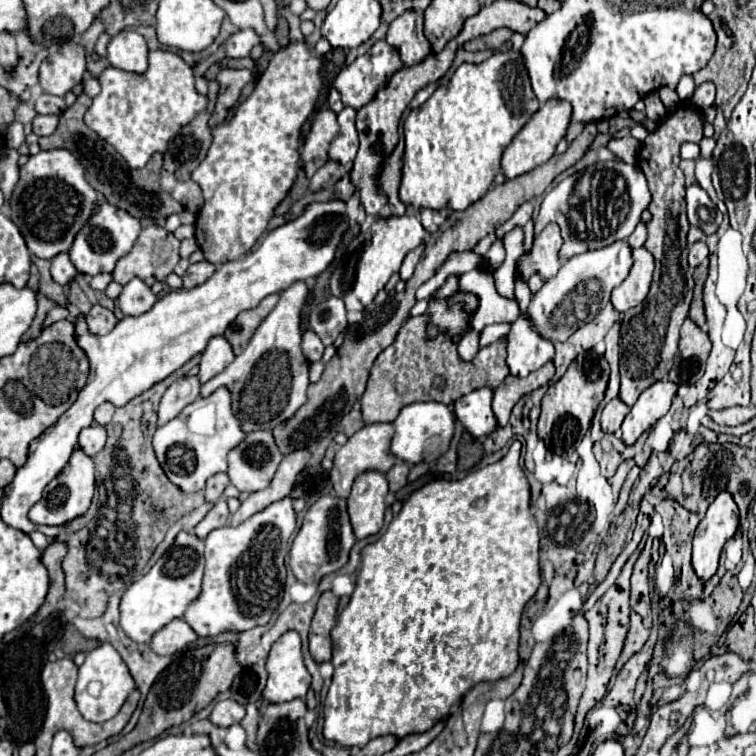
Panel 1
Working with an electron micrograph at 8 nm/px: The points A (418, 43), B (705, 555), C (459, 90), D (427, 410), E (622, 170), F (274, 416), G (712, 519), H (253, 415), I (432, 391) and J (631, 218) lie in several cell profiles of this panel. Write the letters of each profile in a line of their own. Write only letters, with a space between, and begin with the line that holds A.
A
B G
C
D
E J
F H
I

